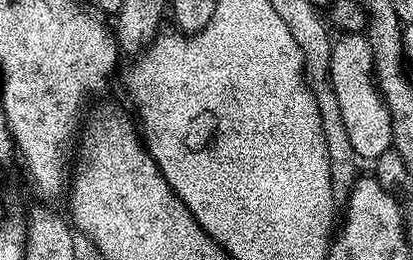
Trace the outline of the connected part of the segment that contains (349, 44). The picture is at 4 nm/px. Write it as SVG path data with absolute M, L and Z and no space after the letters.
M343 33L331 44L330 82L340 103L340 115L344 115L344 127L348 127L348 139L352 139L352 151L356 151L359 159L367 163L373 163L380 155L391 152L394 143L392 119L386 99L378 90L369 36Z

